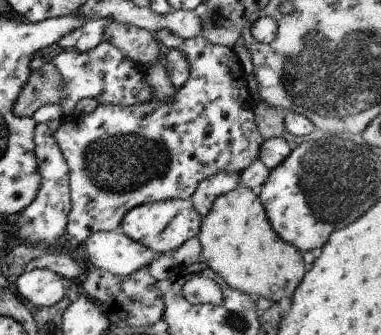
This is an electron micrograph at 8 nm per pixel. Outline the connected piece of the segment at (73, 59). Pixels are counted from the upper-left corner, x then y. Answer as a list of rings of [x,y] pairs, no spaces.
[[[103,41],[99,43],[97,47],[89,49],[89,51],[63,51],[63,53],[59,53],[59,55],[55,57],[53,63],[60,73],[62,83],[65,83],[63,99],[59,101],[59,106],[62,108],[62,114],[65,116],[71,115],[77,103],[83,98],[95,98],[100,104],[105,103],[125,106],[151,102],[151,99],[153,99],[153,91],[151,91],[149,85],[145,83],[144,68],[133,61],[133,59],[127,57],[116,44]]]

